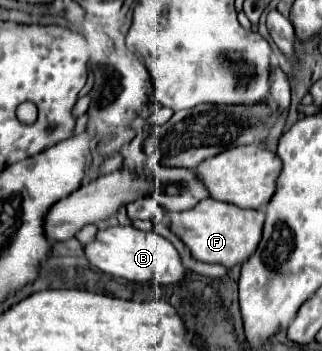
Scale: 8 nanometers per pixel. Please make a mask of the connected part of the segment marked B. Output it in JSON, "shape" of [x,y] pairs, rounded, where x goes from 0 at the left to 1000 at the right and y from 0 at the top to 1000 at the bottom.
{"shape":[[[410,641],[329,647],[329,652],[304,652],[298,675],[273,698],[255,698],[255,709],[261,709],[267,738],[292,761],[354,789],[379,789],[398,801],[478,795],[509,812],[571,795],[571,761],[559,749],[559,726],[547,721],[540,698],[516,675],[478,658],[435,658],[435,652],[416,652]]]}

